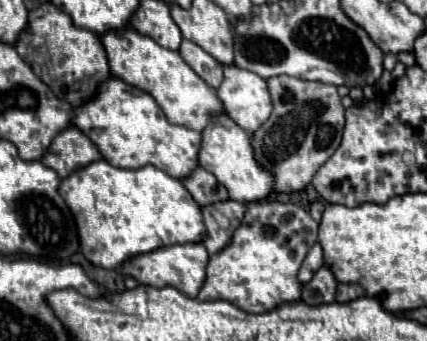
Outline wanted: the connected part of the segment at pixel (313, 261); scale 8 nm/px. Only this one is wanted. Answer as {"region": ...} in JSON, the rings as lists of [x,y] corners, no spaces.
{"region":[[[315,243],[315,245],[311,247],[311,251],[307,253],[305,261],[303,261],[303,267],[301,267],[301,271],[299,271],[299,281],[301,281],[301,283],[309,283],[311,277],[313,277],[313,273],[315,273],[321,265],[323,265],[323,249],[321,249],[319,243]]]}

